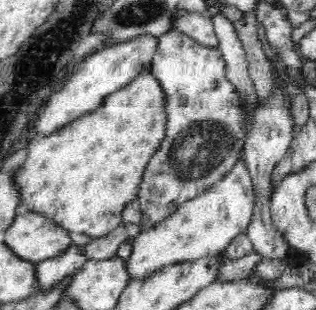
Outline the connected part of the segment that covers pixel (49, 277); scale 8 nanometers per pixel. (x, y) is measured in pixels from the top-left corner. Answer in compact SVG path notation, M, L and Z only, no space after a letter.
M72 244L62 254L37 263L39 271L40 289L47 289L54 283L61 281L64 277L70 277L76 274L78 270L89 260L83 246Z

